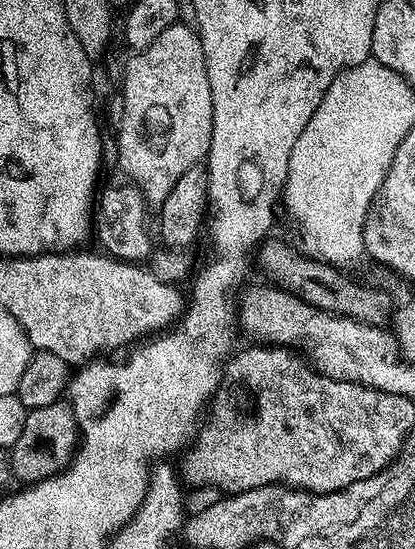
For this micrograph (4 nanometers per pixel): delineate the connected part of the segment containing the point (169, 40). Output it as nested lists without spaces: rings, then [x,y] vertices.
[[[176,23],[159,34],[154,41],[149,43],[146,49],[134,52],[133,58],[129,61],[129,66],[125,69],[125,88],[123,94],[125,97],[125,106],[123,107],[122,117],[119,120],[117,129],[117,165],[126,173],[128,180],[132,182],[145,197],[150,206],[159,207],[171,195],[171,187],[179,183],[179,175],[191,167],[201,165],[208,158],[209,144],[213,138],[213,100],[211,99],[211,83],[207,79],[207,67],[205,66],[205,56],[201,46],[200,36],[192,28],[189,29],[183,23]]]

